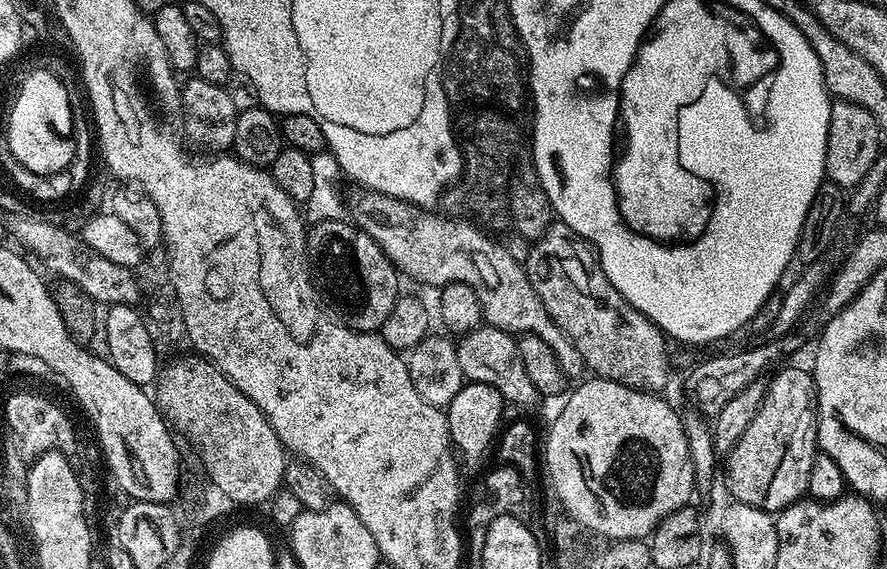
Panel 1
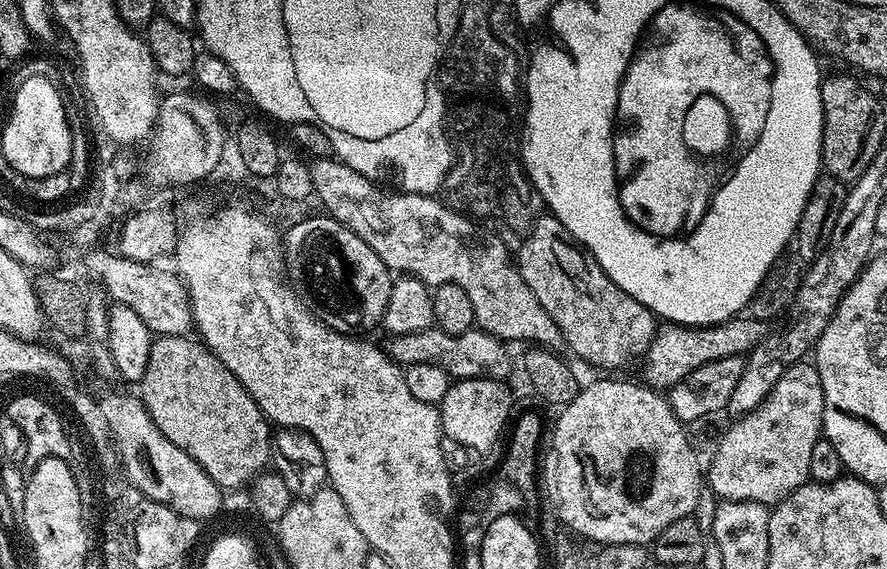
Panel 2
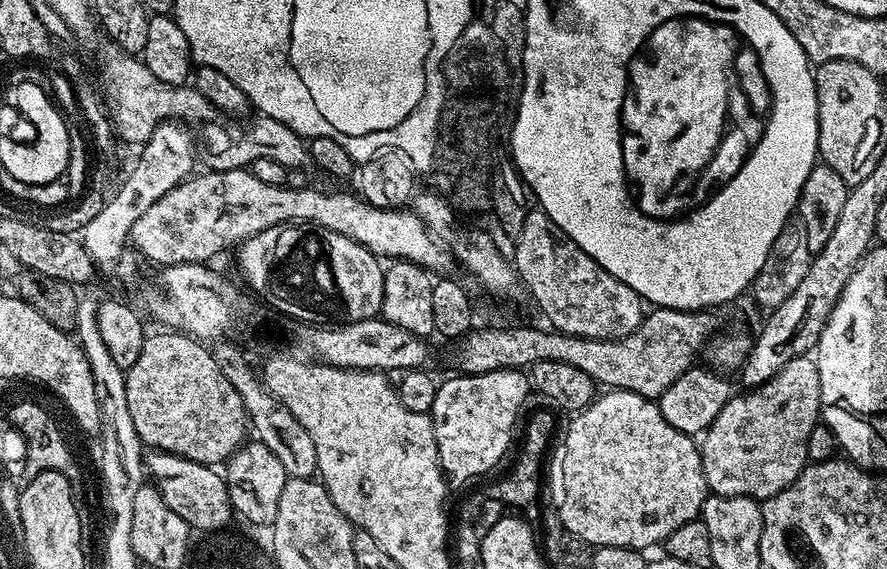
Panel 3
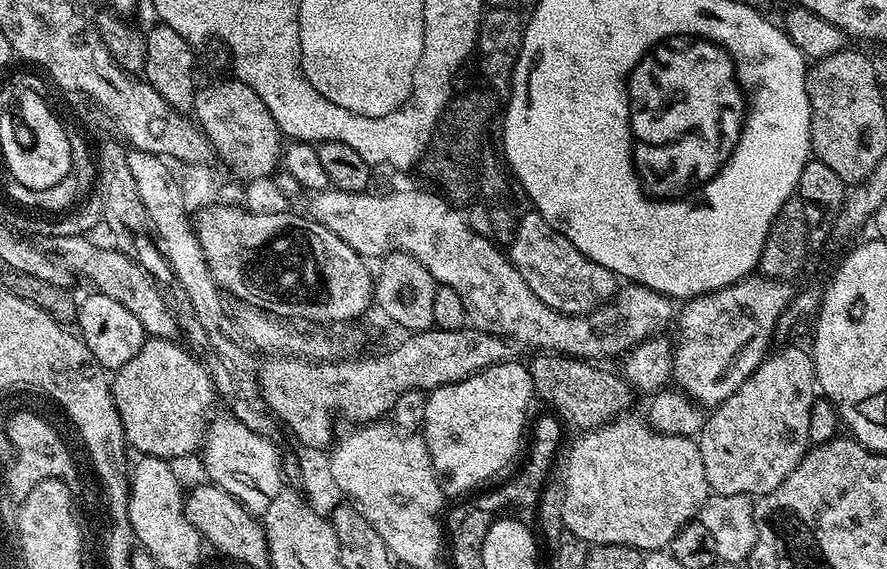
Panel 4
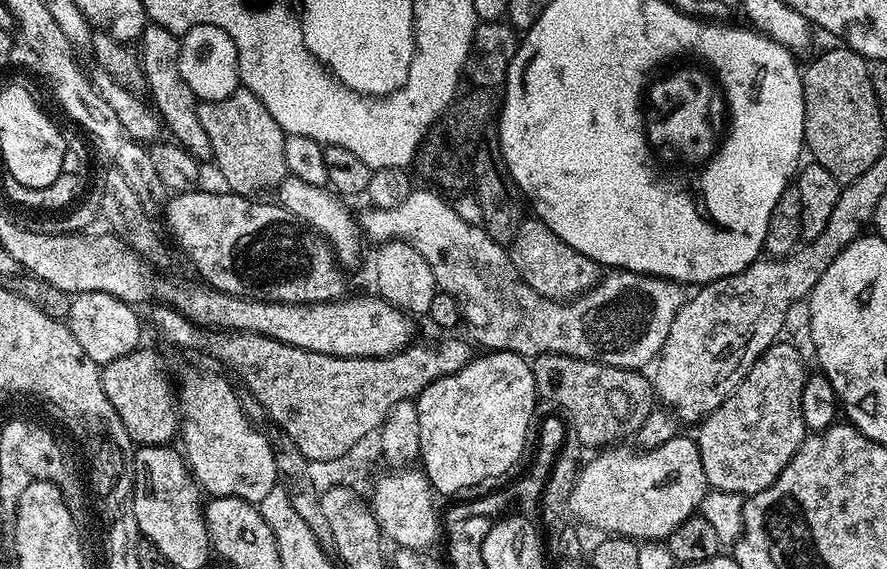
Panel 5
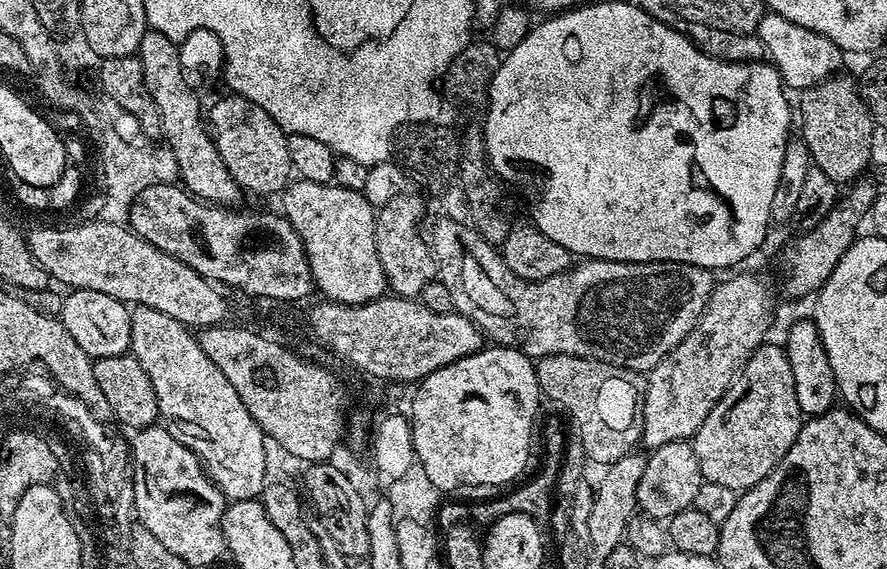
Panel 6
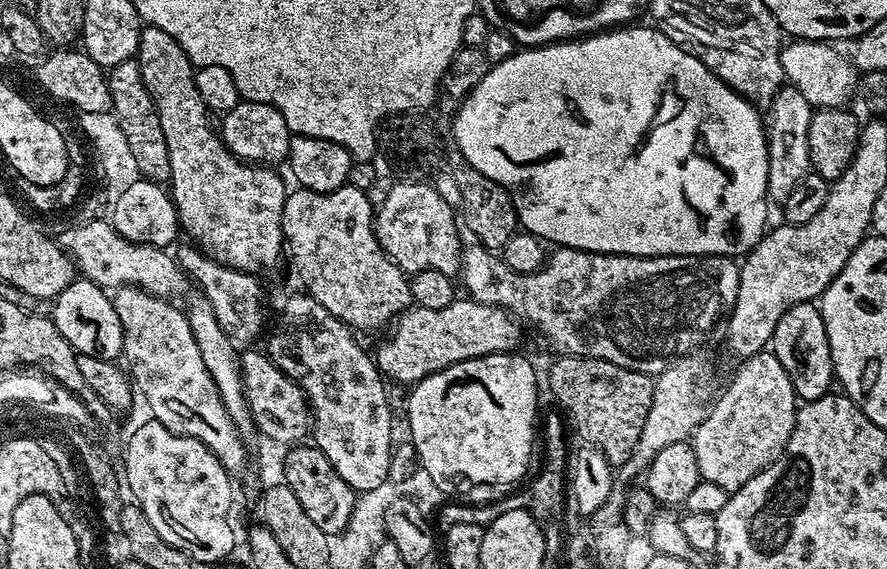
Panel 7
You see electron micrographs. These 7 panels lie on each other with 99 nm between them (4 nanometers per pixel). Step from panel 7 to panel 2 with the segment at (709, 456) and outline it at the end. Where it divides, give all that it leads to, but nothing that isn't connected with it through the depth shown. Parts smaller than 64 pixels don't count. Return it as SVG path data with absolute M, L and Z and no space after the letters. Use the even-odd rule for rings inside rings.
M801 362L790 366L778 386L766 394L766 398L754 410L733 419L732 425L724 432L712 461L706 464L706 484L720 500L749 500L765 506L775 506L788 499L797 488L809 483L810 454L814 444L822 437L824 426L824 391L822 378L815 363Z

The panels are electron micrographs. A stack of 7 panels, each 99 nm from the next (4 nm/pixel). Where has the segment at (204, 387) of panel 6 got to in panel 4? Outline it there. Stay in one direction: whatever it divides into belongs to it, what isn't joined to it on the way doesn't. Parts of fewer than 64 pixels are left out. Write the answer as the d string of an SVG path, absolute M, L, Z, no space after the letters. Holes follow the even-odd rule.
M231 414L218 416L207 425L206 439L202 445L207 479L226 490L226 494L240 501L240 505L249 512L262 514L270 502L274 502L274 494L278 494L285 483L280 473L280 456L276 453L276 444L264 435L259 436L248 430Z

